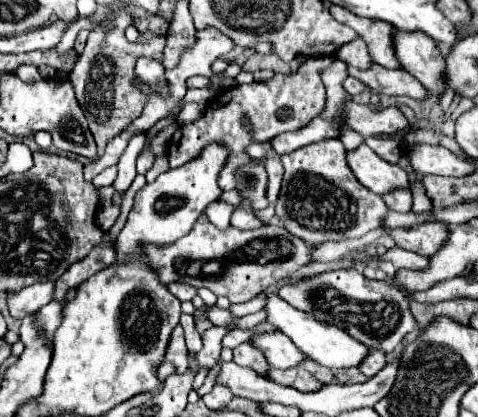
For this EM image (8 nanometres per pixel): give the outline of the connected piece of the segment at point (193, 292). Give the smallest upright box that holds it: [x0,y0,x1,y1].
[169,282,197,302]

